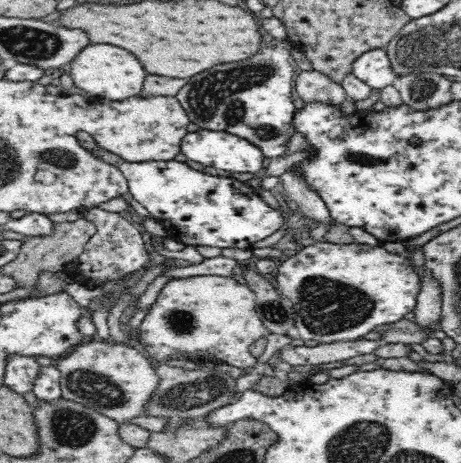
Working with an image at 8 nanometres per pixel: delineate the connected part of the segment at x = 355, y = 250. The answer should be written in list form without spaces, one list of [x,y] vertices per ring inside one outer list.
[[[311,243],[298,250],[296,256],[278,263],[271,278],[282,296],[292,304],[300,338],[323,343],[354,340],[377,325],[390,325],[402,320],[405,314],[413,312],[421,290],[421,280],[406,258],[389,254],[382,247],[357,243]]]

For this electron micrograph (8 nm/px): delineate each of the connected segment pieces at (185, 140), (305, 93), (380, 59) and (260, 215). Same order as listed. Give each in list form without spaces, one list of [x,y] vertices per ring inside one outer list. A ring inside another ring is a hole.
[[[198,129],[194,132],[187,132],[180,141],[180,150],[187,160],[194,160],[206,166],[223,170],[229,173],[256,173],[262,166],[263,154],[260,149],[247,140],[215,130]]]
[[[300,70],[293,84],[294,95],[304,102],[324,101],[339,105],[346,98],[346,89],[320,70]]]
[[[385,47],[367,50],[353,62],[352,73],[370,88],[380,90],[397,77]]]
[[[84,130],[74,134],[78,143],[104,157],[109,164],[116,165],[127,181],[129,193],[140,203],[152,219],[162,224],[166,236],[185,246],[211,246],[219,249],[252,249],[253,243],[264,240],[278,232],[283,225],[280,211],[272,210],[259,198],[254,190],[237,185],[232,178],[220,178],[204,174],[176,161],[126,162],[101,150]]]

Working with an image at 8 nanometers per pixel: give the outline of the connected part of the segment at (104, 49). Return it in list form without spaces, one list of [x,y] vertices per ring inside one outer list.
[[[94,44],[94,46],[85,45],[84,50],[76,55],[74,60],[68,64],[66,73],[73,80],[74,86],[84,90],[86,94],[106,101],[124,100],[125,98],[140,95],[142,84],[146,78],[146,72],[142,64],[126,50],[110,44]]]

